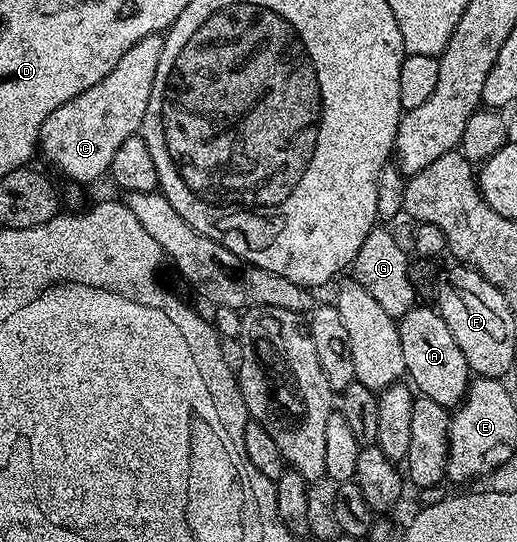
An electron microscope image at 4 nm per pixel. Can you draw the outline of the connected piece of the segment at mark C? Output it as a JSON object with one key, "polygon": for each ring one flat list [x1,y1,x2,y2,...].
{"polygon":[[160,35,142,37,122,53,122,61,118,61,98,85,90,85,90,89,78,93,66,101,66,105,58,105,58,109,46,117,40,130,38,151,48,158,50,166,57,167,66,178,76,183,92,183,108,175,108,166,114,161,114,153,118,153,118,145,143,128,163,44]]}

